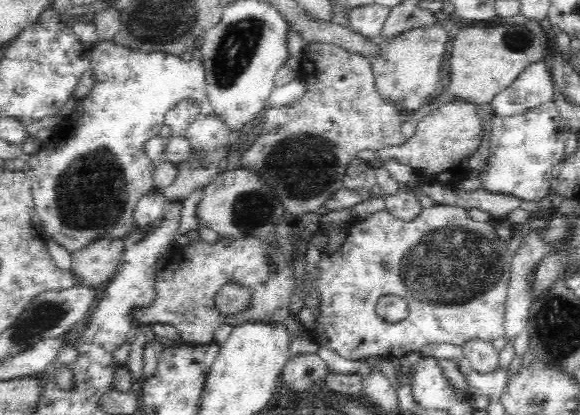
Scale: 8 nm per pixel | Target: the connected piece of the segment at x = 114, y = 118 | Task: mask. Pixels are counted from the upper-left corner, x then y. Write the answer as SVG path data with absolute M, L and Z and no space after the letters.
M99 40L92 47L90 67L96 78L93 88L53 129L52 137L42 142L41 151L31 155L22 169L30 180L34 213L41 219L40 232L71 253L99 240L124 240L135 230L132 216L137 204L141 198L157 192L153 182L156 169L146 154L147 142L159 136L166 114L179 100L197 97L201 101L201 112L212 112L206 98L206 70L202 58L183 61L163 51L146 53Z

